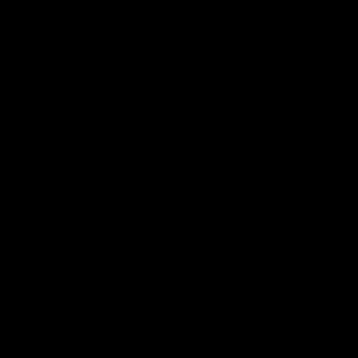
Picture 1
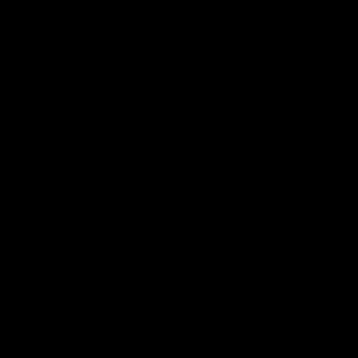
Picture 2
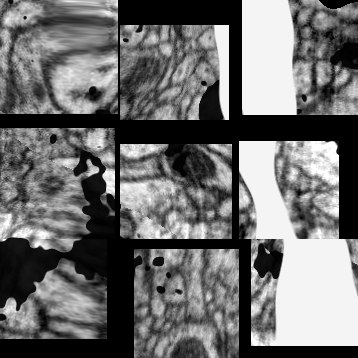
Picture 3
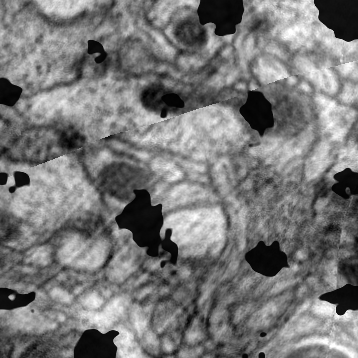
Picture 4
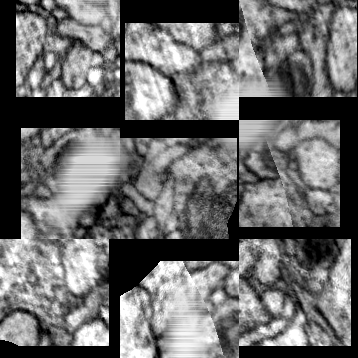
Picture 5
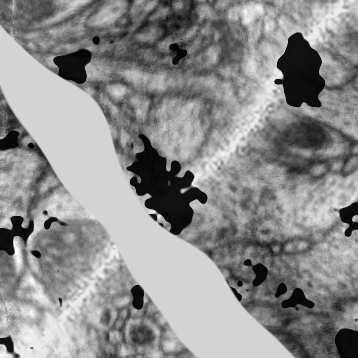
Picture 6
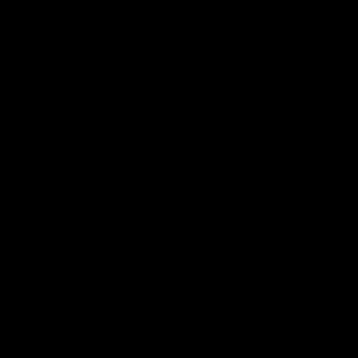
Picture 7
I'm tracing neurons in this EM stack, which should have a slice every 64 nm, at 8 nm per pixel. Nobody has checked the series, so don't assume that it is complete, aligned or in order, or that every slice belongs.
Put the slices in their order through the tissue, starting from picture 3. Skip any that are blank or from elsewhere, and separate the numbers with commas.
3, 5, 4, 6

